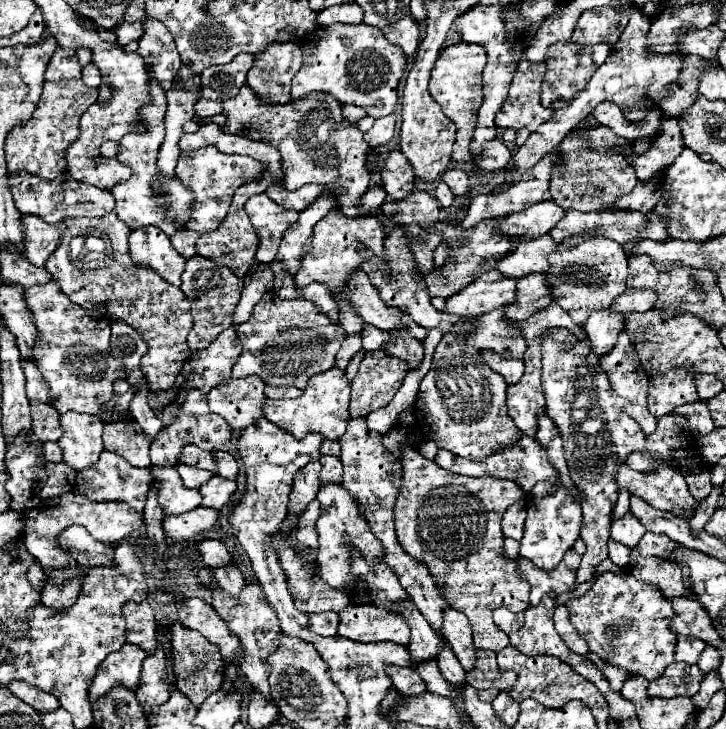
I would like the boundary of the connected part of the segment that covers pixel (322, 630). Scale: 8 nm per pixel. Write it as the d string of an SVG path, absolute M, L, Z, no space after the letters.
M311 613L309 615L309 629L319 635L337 635L339 615L337 613Z

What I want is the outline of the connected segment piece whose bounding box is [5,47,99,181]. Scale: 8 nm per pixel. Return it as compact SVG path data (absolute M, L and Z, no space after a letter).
M59 47L47 65L43 93L33 111L33 117L25 125L15 127L7 137L7 143L5 143L7 169L9 171L25 169L47 181L63 173L65 151L75 141L75 137L79 137L79 119L87 111L87 107L97 101L97 97L99 97L99 91L87 87L81 81L81 65L79 65L79 59L75 57L75 49Z

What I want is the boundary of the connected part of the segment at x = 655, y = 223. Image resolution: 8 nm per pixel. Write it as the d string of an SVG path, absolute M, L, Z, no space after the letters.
M651 211L645 215L647 217L647 229L643 229L643 235L639 235L639 241L643 239L651 239L651 241L667 241L669 233L667 233L667 221L665 217L659 217L659 213Z

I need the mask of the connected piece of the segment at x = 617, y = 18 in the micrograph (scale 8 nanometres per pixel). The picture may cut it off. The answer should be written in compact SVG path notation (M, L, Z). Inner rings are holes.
M613 5L589 9L579 17L571 39L577 45L595 45L595 43L615 45L619 33L623 33L623 29L627 27L629 15L631 13L617 13Z

